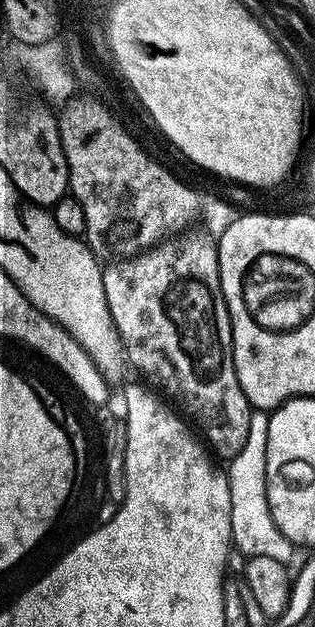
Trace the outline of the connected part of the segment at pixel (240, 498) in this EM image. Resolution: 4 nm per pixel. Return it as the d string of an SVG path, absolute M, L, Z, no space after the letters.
M252 410L249 437L245 437L245 445L241 445L241 453L230 459L225 467L231 502L231 542L234 550L238 554L240 551L243 557L273 557L274 560L287 565L291 563L293 544L277 529L267 500L265 461L269 433L268 418L268 412Z

